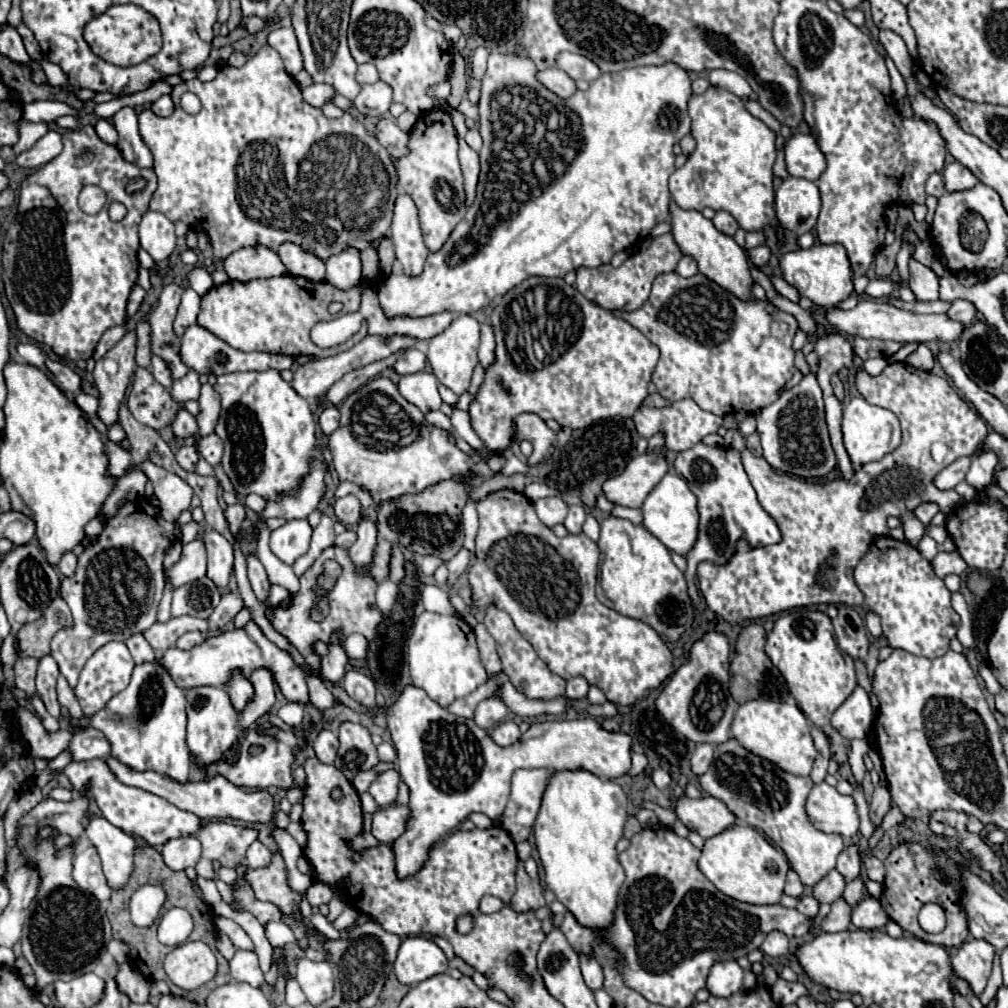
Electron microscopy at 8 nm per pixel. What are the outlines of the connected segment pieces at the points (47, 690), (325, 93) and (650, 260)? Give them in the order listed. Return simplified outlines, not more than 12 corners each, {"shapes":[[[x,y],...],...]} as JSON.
{"shapes":[[[43,656],[37,666],[37,696],[59,718],[57,662]],[[323,82],[303,88],[311,106],[323,106],[335,96],[335,88]],[[673,234],[619,268],[577,270],[577,290],[605,310],[637,310],[681,256]]]}

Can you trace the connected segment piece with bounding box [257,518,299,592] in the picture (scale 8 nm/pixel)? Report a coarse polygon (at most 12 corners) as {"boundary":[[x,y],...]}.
{"boundary":[[259,518],[257,558],[271,584],[299,590],[293,568],[269,550],[269,526]]}

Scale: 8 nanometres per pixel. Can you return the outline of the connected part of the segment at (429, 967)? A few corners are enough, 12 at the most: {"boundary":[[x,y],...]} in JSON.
{"boundary":[[409,936],[395,960],[399,982],[415,986],[447,972],[431,938]]}

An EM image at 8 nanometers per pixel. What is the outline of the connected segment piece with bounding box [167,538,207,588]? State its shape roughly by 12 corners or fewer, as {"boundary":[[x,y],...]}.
{"boundary":[[203,540],[183,544],[179,562],[167,572],[173,586],[205,576]]}

